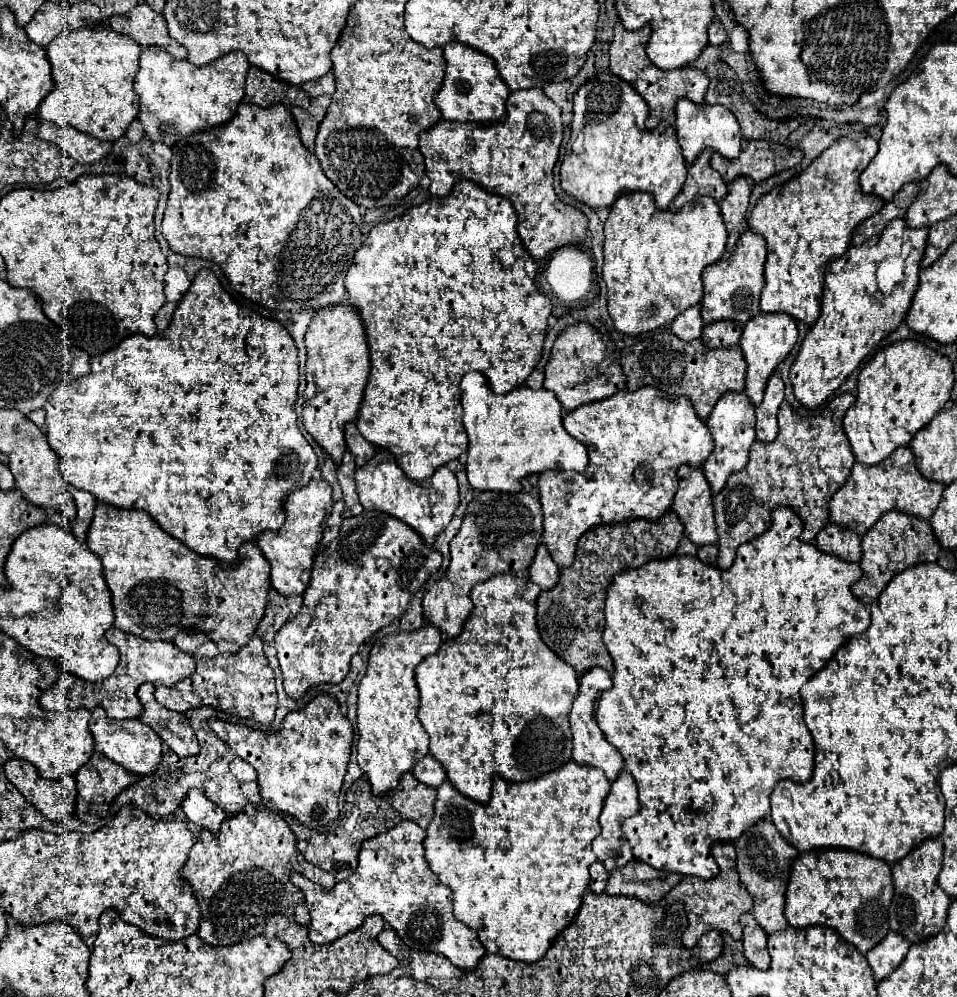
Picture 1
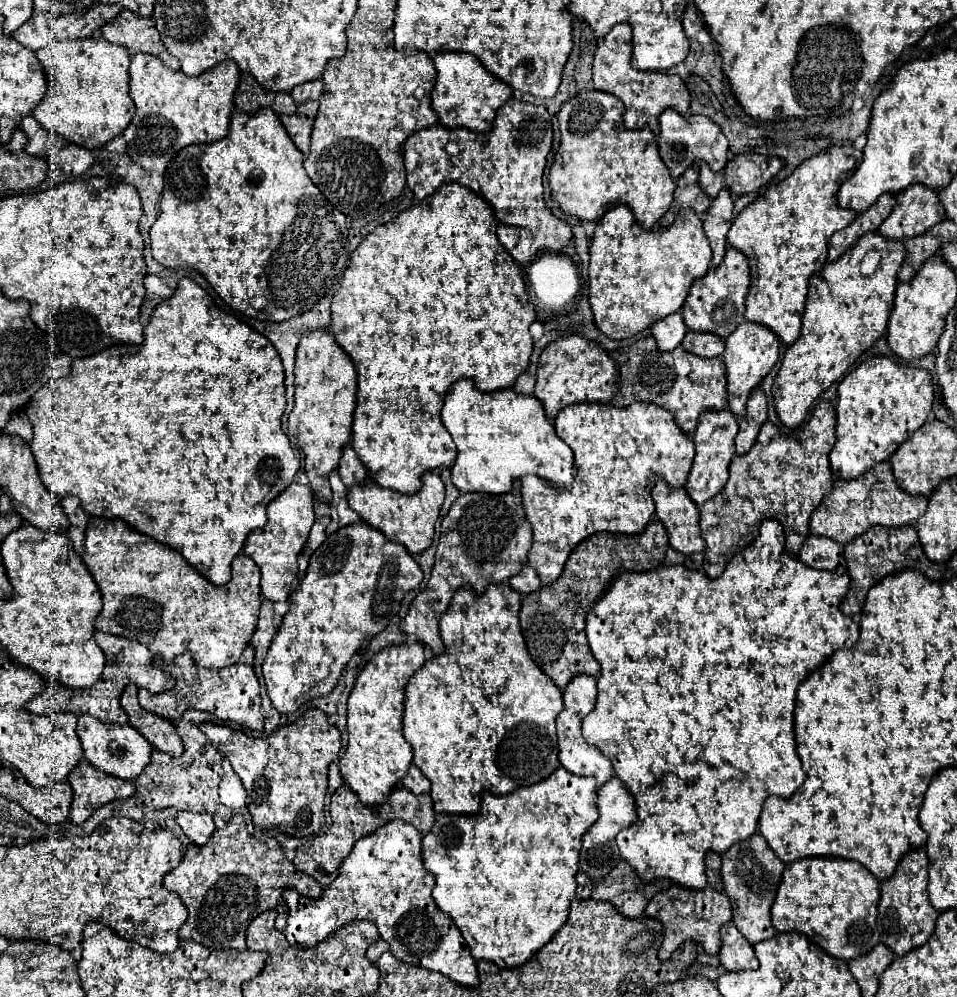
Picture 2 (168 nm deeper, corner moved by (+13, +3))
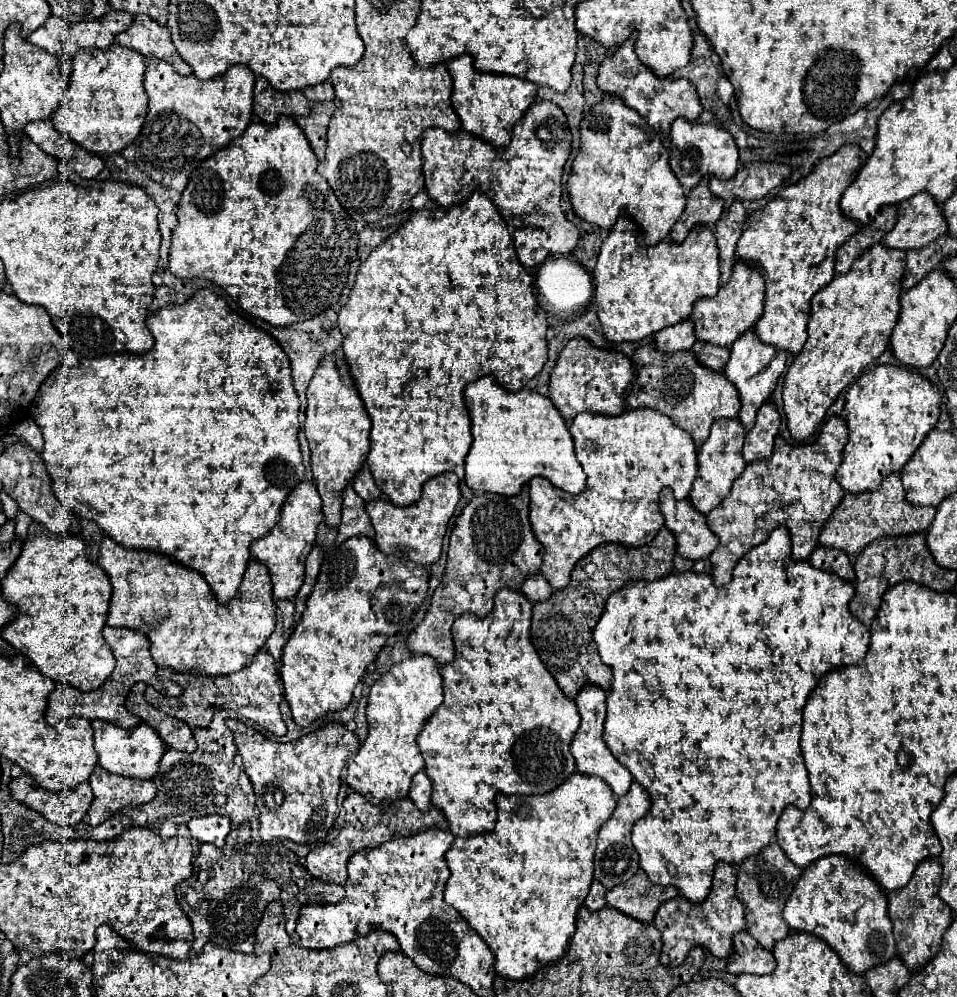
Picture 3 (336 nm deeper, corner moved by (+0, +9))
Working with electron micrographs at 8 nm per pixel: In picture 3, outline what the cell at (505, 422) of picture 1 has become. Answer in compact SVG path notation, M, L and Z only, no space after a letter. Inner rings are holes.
M486 375L466 387L464 399L474 437L464 463L470 489L514 497L532 477L544 477L566 493L578 495L584 491L586 475L576 459L572 435L548 397L530 389L510 393Z

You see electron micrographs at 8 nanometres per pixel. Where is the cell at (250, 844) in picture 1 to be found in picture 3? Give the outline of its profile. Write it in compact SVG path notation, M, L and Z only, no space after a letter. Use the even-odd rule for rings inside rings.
M248 823L234 829L222 849L202 845L194 861L194 875L184 883L180 883L180 887L176 887L176 899L186 911L194 929L192 951L196 955L208 941L214 941L216 945L230 951L252 953L256 941L254 931L262 919L264 907L270 901L280 901L284 905L286 929L290 939L296 943L296 923L302 905L338 903L342 897L344 897L342 885L328 885L320 879L310 877L300 859L286 847L274 849L270 845L248 843ZM240 849L256 851L250 857L254 859L254 867L248 867L248 863L244 863L248 861L248 855L242 855L246 859L240 859Z

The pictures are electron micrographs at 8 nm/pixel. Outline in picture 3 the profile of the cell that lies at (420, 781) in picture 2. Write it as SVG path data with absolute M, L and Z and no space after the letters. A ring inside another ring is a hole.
M424 771L416 773L414 779L412 779L412 787L410 787L408 797L412 799L412 803L420 811L428 811L430 809L430 791L432 791L432 785L430 785L430 779L426 777L426 773Z

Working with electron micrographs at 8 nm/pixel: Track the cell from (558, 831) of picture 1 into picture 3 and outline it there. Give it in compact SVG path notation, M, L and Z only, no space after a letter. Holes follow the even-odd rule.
M574 773L566 783L562 783L558 789L554 789L550 795L532 795L532 797L506 797L499 794L496 799L497 821L494 831L488 833L480 833L474 837L456 837L454 845L450 847L450 851L446 853L446 863L450 869L450 879L446 883L446 891L444 891L444 901L454 907L472 929L478 931L478 935L488 943L488 947L492 949L492 953L496 955L496 971L500 973L500 977L506 977L510 981L522 981L530 975L534 975L536 971L540 971L542 967L550 965L550 963L558 963L558 959L562 959L562 955L566 955L566 949L570 945L570 939L576 931L574 921L576 921L576 911L578 907L584 903L588 889L592 885L592 871L594 871L594 847L596 847L596 837L600 827L612 817L614 809L616 809L616 799L614 793L610 791L610 787L596 777L588 777L582 773Z

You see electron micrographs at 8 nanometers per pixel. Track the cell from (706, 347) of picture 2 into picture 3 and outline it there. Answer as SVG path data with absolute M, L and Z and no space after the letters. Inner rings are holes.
M700 341L694 343L692 353L698 359L698 363L702 363L704 367L708 367L712 371L722 371L726 367L728 355L730 355L730 351L726 347L714 347L710 343L700 343Z

